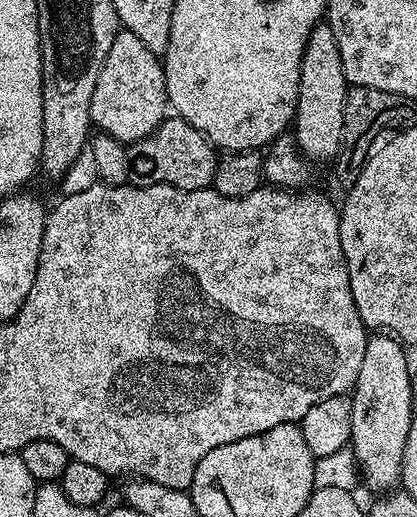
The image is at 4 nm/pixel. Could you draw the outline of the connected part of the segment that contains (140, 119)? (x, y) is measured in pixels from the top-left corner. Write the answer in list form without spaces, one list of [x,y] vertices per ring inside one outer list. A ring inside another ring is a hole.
[[[118,30],[115,41],[103,69],[99,69],[99,81],[95,81],[95,93],[91,93],[91,124],[100,134],[115,137],[126,145],[137,143],[152,135],[158,125],[167,118],[169,98],[165,92],[165,68],[159,55],[152,52],[133,32]]]

